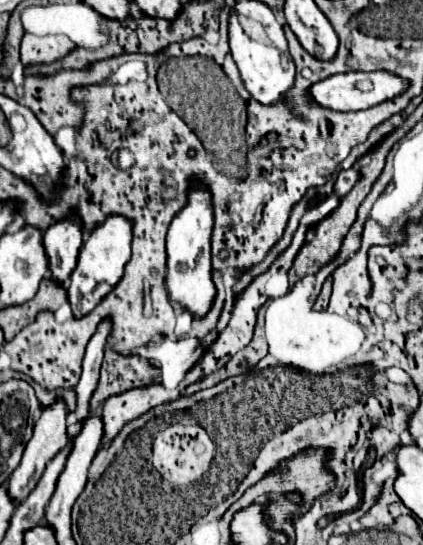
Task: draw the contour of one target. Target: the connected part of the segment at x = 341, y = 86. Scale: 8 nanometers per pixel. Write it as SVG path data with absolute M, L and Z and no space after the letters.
M372 71L372 73L342 73L342 75L332 75L322 79L320 83L314 83L308 87L308 97L316 101L324 109L332 111L360 111L360 109L370 109L382 101L392 99L394 95L402 93L406 89L406 81L400 79L398 75L386 73L386 71Z

